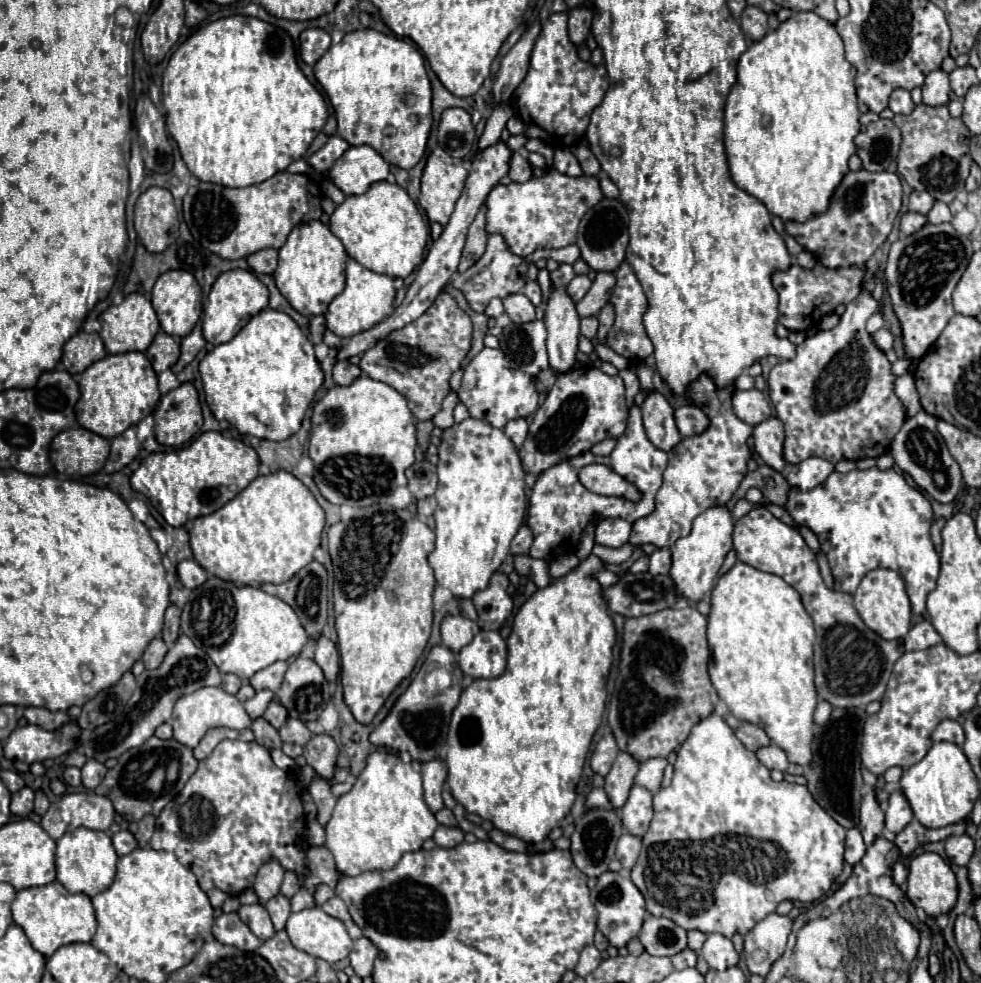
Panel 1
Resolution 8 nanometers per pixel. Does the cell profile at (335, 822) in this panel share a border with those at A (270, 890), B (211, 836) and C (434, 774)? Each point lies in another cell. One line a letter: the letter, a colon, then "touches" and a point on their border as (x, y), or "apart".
A: apart
B: touches (333, 859)
C: touches (423, 792)

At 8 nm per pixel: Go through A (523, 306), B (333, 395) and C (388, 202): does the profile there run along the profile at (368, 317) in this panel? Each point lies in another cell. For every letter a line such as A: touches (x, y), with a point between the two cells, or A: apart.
A: apart
B: apart
C: touches (370, 269)

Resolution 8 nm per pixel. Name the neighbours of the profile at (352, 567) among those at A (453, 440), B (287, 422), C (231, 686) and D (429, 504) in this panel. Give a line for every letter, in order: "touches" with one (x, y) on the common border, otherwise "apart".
A: touches (430, 552)
B: apart
C: apart
D: touches (420, 517)

